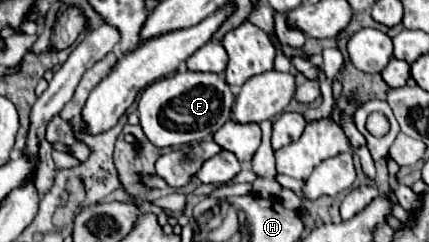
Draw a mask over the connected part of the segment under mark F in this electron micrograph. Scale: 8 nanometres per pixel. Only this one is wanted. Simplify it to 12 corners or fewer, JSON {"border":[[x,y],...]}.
{"border":[[176,72],[138,100],[154,146],[210,138],[232,118],[222,74]]}

